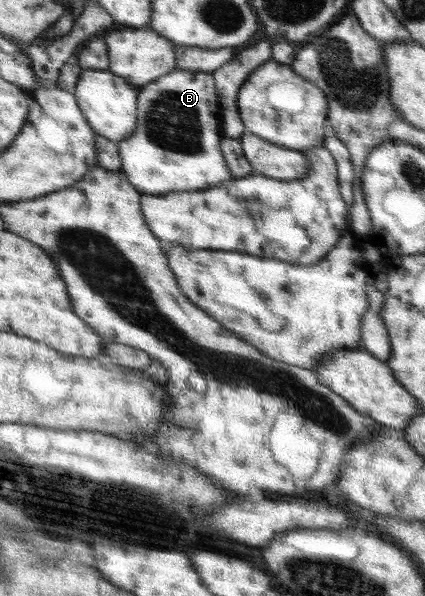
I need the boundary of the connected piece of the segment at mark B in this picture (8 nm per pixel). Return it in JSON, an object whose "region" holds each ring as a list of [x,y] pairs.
{"region":[[[174,69],[138,87],[134,132],[118,142],[122,174],[143,193],[206,190],[235,180],[220,151],[220,100],[212,73]]]}

